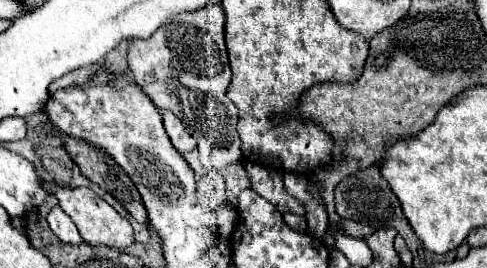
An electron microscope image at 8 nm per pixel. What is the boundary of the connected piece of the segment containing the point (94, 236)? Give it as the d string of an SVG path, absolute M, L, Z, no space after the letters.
M43 180L43 186L45 189L56 192L62 210L76 222L76 226L80 228L82 238L88 244L92 244L92 246L104 244L104 246L110 246L114 250L126 250L134 242L134 232L132 232L130 222L124 216L120 216L106 200L102 200L90 188L61 188L54 185L51 186L51 183L46 180Z

